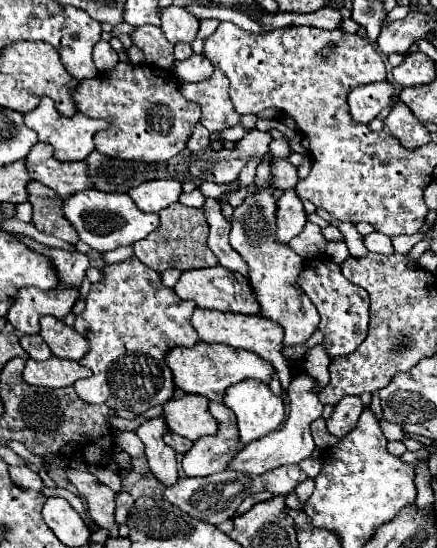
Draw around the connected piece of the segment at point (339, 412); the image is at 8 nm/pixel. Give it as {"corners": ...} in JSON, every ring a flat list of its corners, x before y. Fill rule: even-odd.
{"corners":[[344,396,340,404,334,406,332,416,328,418,328,432,336,434,336,436,346,436,350,430,356,428,356,422,362,414,364,406,360,402,358,396]]}

